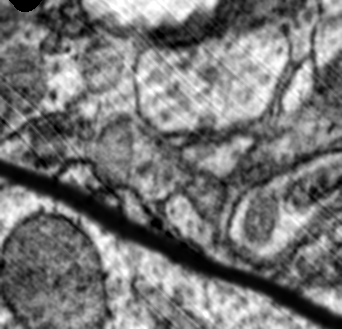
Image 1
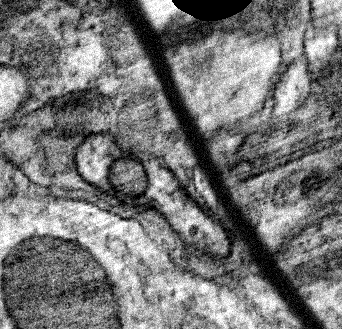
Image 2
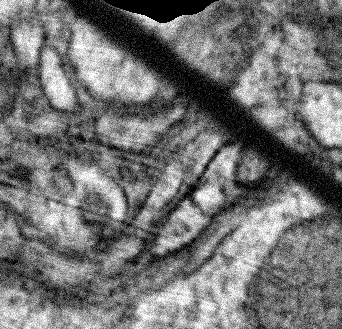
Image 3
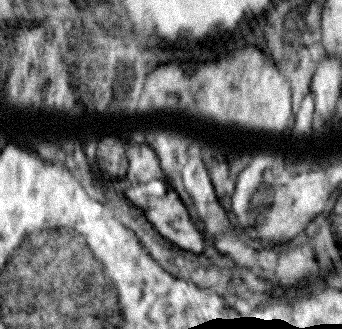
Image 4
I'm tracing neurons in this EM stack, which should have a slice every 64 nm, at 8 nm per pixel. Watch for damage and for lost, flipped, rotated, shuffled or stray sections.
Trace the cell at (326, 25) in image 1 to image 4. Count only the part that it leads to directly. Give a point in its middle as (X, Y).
(326, 85)

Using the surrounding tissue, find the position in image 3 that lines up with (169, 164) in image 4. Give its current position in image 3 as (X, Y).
(195, 172)

